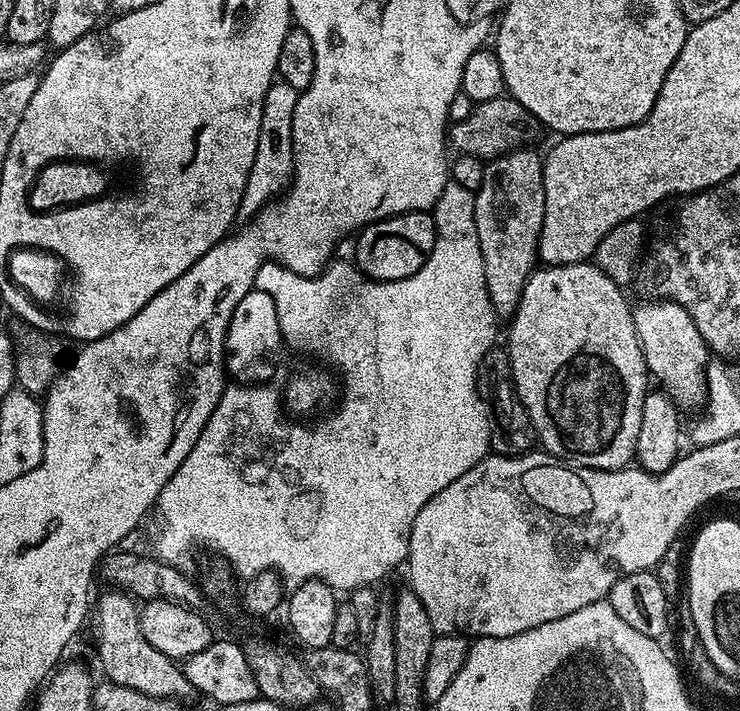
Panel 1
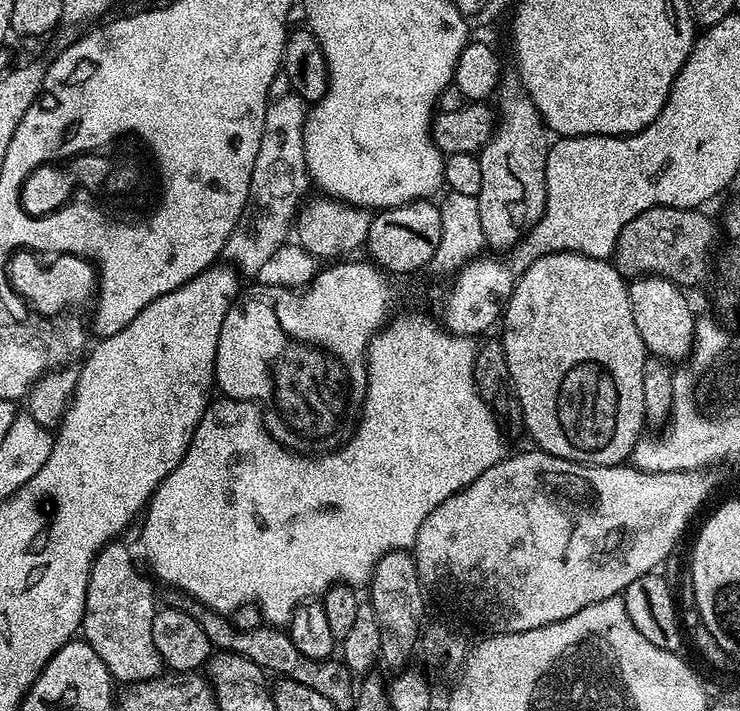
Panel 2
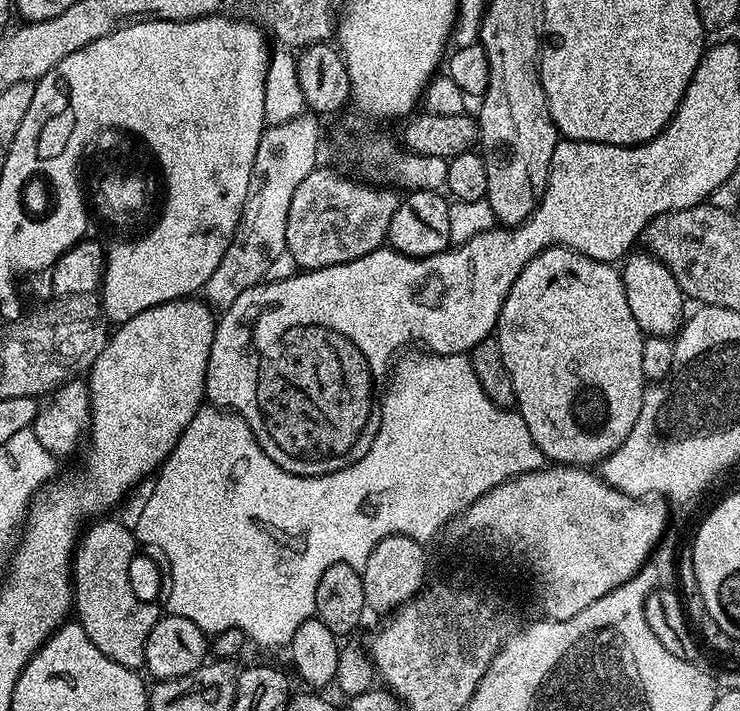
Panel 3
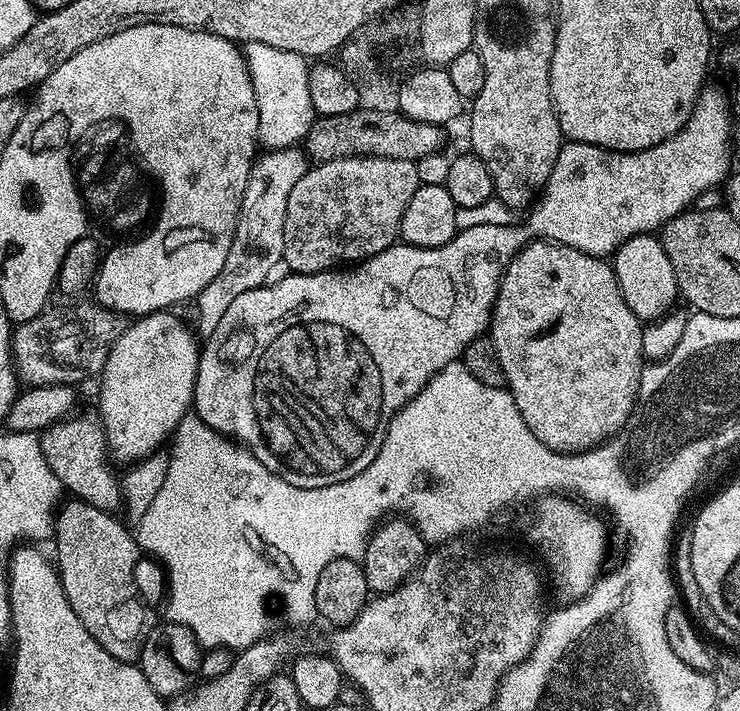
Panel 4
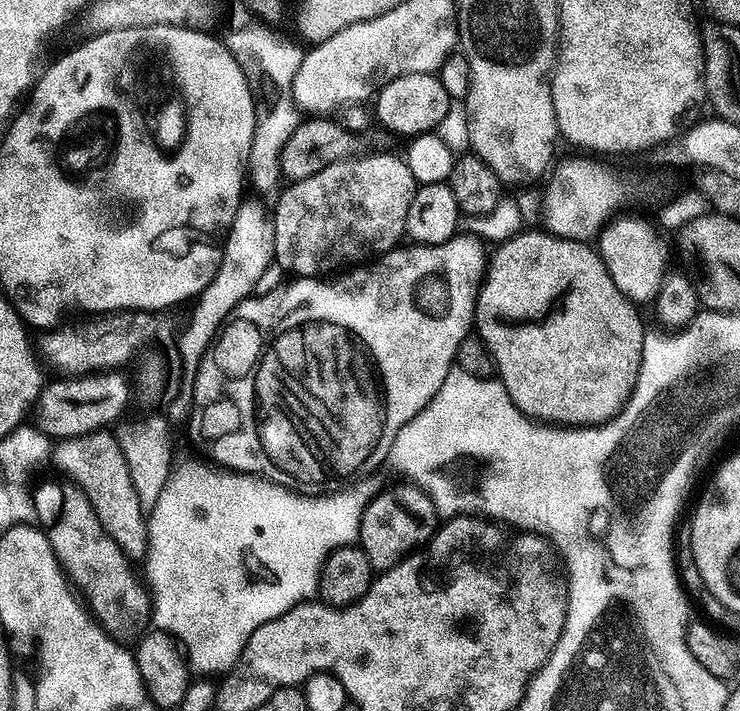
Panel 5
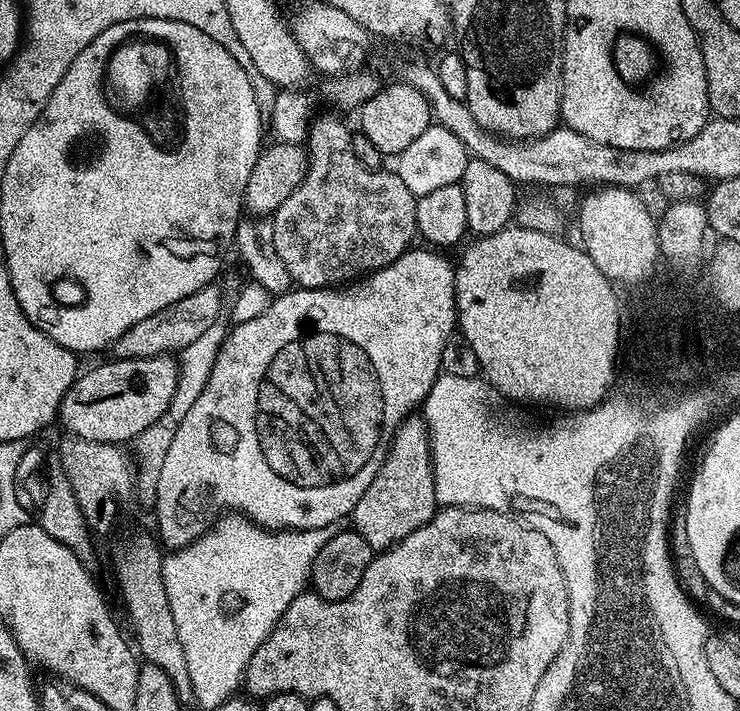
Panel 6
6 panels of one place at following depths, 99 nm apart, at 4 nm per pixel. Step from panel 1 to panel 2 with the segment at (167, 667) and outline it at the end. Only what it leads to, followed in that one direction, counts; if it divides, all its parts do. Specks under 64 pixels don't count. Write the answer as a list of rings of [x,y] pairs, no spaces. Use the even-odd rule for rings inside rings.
[[[113,542],[104,547],[103,550],[96,554],[92,569],[88,571],[88,585],[86,586],[86,606],[84,607],[84,623],[82,625],[82,638],[94,650],[94,654],[98,654],[98,658],[102,658],[102,662],[106,662],[106,670],[111,674],[113,681],[119,682],[121,685],[127,686],[137,684],[143,680],[157,679],[165,671],[166,665],[164,660],[158,654],[158,650],[154,646],[154,638],[152,637],[152,620],[158,611],[157,605],[152,605],[152,600],[146,593],[140,592],[140,588],[136,584],[131,584],[132,580],[132,556],[128,553],[128,548],[121,542]]]

